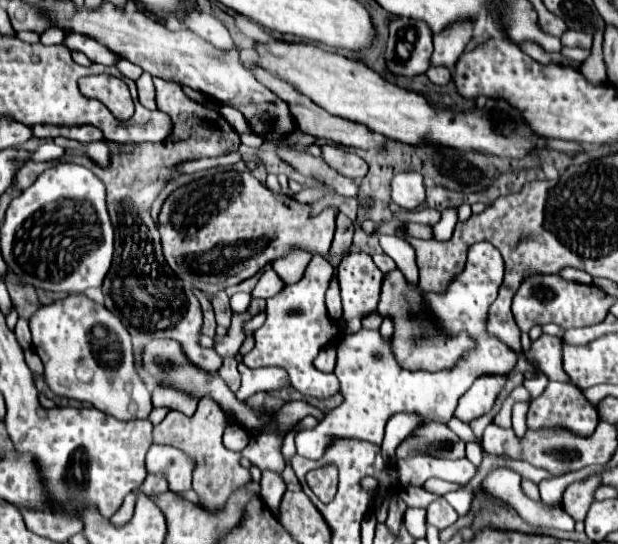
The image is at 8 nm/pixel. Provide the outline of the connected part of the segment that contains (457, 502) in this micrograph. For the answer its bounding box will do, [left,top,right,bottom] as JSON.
[445,479,481,515]

